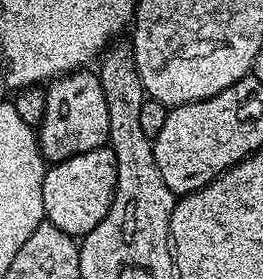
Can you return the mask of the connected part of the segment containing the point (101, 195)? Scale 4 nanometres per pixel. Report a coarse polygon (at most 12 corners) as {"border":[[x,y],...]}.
{"border":[[109,146],[51,163],[44,217],[75,238],[116,190]]}

